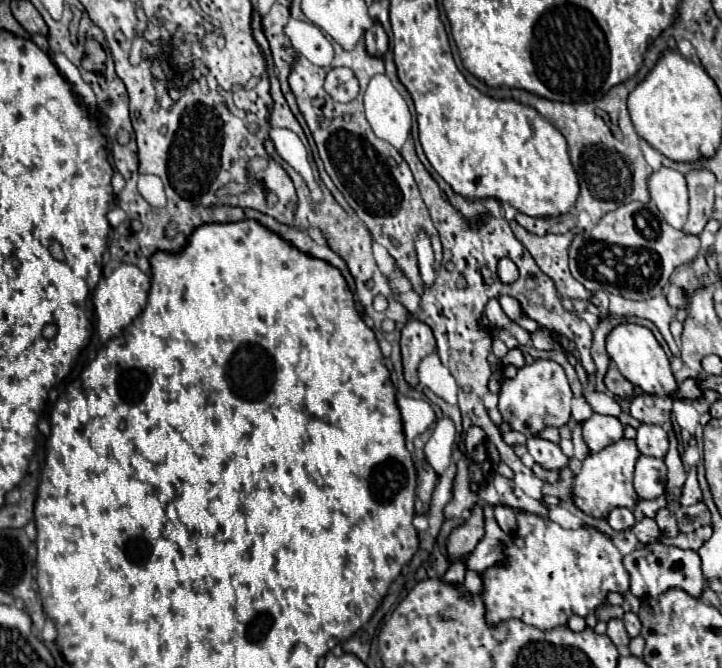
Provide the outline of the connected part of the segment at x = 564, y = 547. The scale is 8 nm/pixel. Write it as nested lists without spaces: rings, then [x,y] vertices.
[[[519,510],[517,528],[511,532],[511,542],[503,548],[503,554],[503,562],[493,564],[491,568],[481,572],[481,600],[485,604],[485,622],[489,626],[497,626],[509,620],[521,620],[541,630],[553,630],[557,626],[567,626],[569,618],[575,614],[581,618],[595,614],[597,608],[603,608],[607,604],[609,592],[625,594],[629,590],[629,574],[623,566],[623,556],[619,554],[611,538],[593,526],[567,530],[549,518]]]

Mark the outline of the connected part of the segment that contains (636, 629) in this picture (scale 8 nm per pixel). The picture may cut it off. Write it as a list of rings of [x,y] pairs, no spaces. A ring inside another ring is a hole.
[[[625,612],[623,622],[625,622],[625,628],[627,628],[627,632],[629,632],[631,638],[635,638],[635,636],[641,634],[641,620],[639,620],[637,614],[633,614],[633,612]]]

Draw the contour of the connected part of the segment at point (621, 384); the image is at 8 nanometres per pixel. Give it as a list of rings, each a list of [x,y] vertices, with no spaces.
[[[611,366],[607,370],[607,374],[605,374],[605,386],[607,386],[607,390],[611,394],[615,394],[619,398],[629,398],[633,394],[633,384],[627,382],[615,366]]]

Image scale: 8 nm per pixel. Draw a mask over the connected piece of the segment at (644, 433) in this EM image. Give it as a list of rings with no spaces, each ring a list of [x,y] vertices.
[[[641,424],[637,430],[637,448],[645,456],[653,458],[663,458],[669,450],[669,438],[667,432],[661,426],[651,426],[651,424]]]

